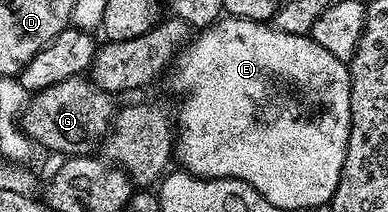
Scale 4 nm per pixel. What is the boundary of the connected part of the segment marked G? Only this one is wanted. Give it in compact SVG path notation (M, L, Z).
M75 76L35 93L19 117L19 126L33 145L41 144L48 152L61 152L66 158L87 156L103 145L112 127L112 117L118 111L112 100L113 93L104 92L91 79Z

